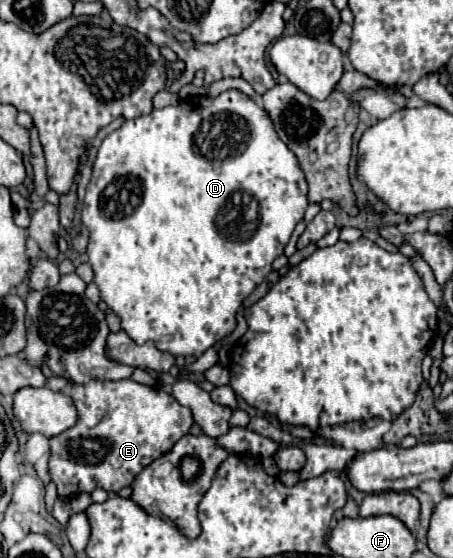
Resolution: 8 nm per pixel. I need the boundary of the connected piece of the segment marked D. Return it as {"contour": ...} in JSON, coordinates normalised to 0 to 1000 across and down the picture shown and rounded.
{"contour":[[[503,159],[477,174],[415,174],[402,177],[393,188],[371,188],[358,195],[336,195],[336,203],[318,210],[283,213],[265,231],[247,235],[225,260],[216,263],[216,278],[203,296],[203,317],[190,335],[185,364],[181,364],[181,400],[190,403],[199,428],[194,428],[194,471],[208,486],[208,507],[221,518],[221,536],[265,568],[269,590],[305,615],[318,618],[336,611],[353,629],[371,629],[389,636],[433,636],[442,640],[455,625],[472,615],[508,600],[521,586],[521,557],[530,554],[534,539],[574,511],[587,493],[600,486],[600,471],[609,461],[627,453],[627,443],[653,407],[658,396],[671,392],[671,378],[680,371],[680,332],[671,324],[671,310],[653,278],[627,260],[614,246],[600,213],[583,195],[539,170],[525,159]]]}

